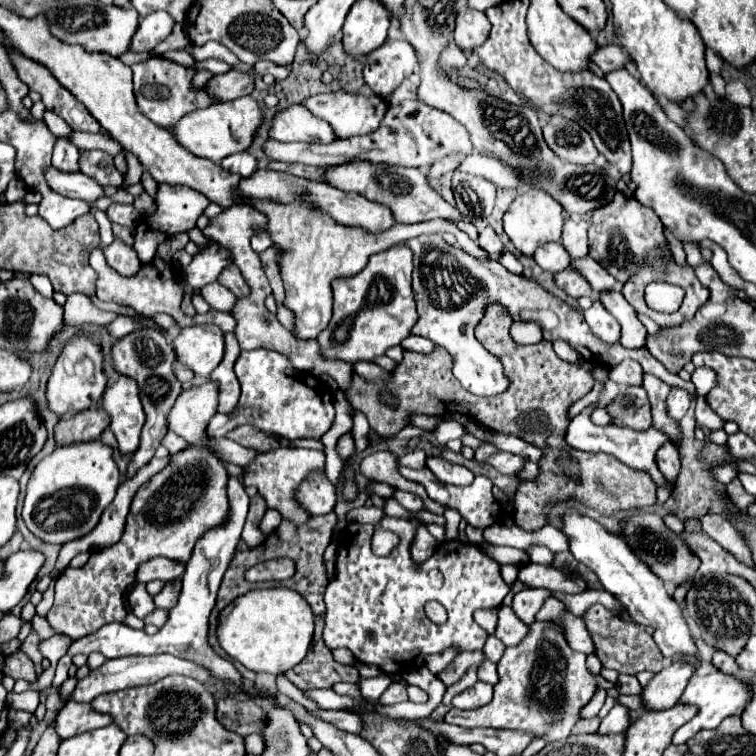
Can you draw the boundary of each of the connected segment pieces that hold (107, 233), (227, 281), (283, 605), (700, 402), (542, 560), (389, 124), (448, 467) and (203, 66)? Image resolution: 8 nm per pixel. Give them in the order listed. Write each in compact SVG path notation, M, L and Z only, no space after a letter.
M92 209L93 215L99 225L99 235L101 242L99 247L103 249L113 242L114 236L112 232L112 226L104 211Z
M229 264L227 268L223 268L217 282L223 284L225 288L229 288L235 296L247 296L247 284L245 284L239 268L235 268L235 264Z
M289 588L251 590L221 610L217 638L221 648L247 670L279 676L297 666L307 654L313 638L311 608L303 596Z
M705 397L697 398L695 416L696 421L709 430L722 429L725 423L724 420L711 410Z
M543 546L529 548L527 556L529 556L531 562L539 562L539 564L551 564L551 560L553 560L553 552L547 550L547 548L543 548Z
M403 102L399 108L387 110L385 118L381 120L379 128L365 136L333 140L331 144L283 144L275 140L267 140L263 144L263 152L269 160L277 162L303 162L311 166L335 166L351 160L371 160L371 162L387 162L397 166L411 166L411 168L427 168L445 156L461 156L467 158L473 154L473 142L455 118L447 116L441 110L435 110L423 102Z
M429 456L427 458L427 468L431 468L431 472L445 484L453 484L453 486L467 486L473 482L475 474L459 464L451 464L447 460L443 460L441 456Z
M213 58L197 61L195 62L195 64L193 64L193 68L191 68L193 72L199 72L200 70L208 70L214 75L221 73L223 74L225 72L228 72L230 69L231 66L226 64L224 61Z

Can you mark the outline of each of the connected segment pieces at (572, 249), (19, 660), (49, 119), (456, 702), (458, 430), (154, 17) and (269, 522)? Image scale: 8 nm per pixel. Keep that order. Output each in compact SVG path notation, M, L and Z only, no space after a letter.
M569 216L563 226L563 246L573 260L587 256L587 228L589 224L583 218Z
M21 650L7 656L5 660L5 672L13 678L23 678L27 682L35 682L37 676L35 676L35 668L33 668L33 662L27 658L27 654L23 654Z
M45 112L45 116L43 116L43 120L45 120L45 124L47 124L47 128L57 136L57 138L65 138L65 140L69 140L71 138L71 128L69 128L69 124L61 118L61 116L57 116L55 112Z
M477 682L475 686L457 694L451 704L459 710L475 710L479 706L485 706L491 698L493 698L493 686L487 682Z
M443 420L443 422L439 422L437 424L437 428L435 428L435 436L437 436L437 442L439 444L447 444L449 440L453 440L453 438L463 438L463 436L467 436L469 432L465 430L465 426L461 424L461 422L455 422L455 420Z
M163 10L149 14L139 22L139 28L131 40L131 52L151 52L169 36L173 24L175 22L171 20L171 16Z
M267 509L265 515L260 522L260 530L264 535L275 531L282 521L282 516L275 509Z

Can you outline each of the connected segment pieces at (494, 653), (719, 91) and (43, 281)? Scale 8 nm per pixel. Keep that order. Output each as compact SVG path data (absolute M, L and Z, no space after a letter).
M489 636L489 638L487 638L487 642L485 642L485 646L483 646L485 658L487 658L487 660L491 660L491 662L497 662L497 660L503 656L503 650L505 650L503 642L501 642L501 640L497 640L495 636Z
M710 73L709 75L709 83L712 86L714 92L718 96L718 98L725 98L726 92L726 81L722 78L721 75L716 73Z
M31 276L29 282L45 296L45 298L51 298L53 296L53 288L51 288L51 282L45 278L45 276Z

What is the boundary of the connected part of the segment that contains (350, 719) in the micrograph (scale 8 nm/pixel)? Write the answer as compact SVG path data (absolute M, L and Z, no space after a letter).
M315 704L311 706L311 710L317 712L319 718L323 718L323 720L331 720L331 724L335 724L337 728L343 728L343 730L347 730L347 732L355 732L355 734L359 734L361 728L363 728L363 722L361 722L361 718L359 718L357 714L341 712L341 710L337 710L337 712L335 712L335 710L321 710L321 708L317 708Z

